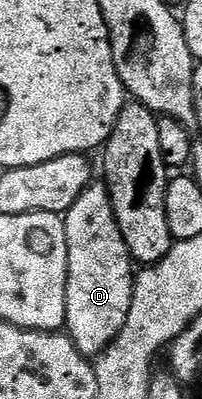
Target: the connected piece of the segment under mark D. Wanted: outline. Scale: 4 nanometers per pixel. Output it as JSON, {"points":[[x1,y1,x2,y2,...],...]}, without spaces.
{"points":[[93,181,63,216,68,246,66,331,84,355,99,357,126,325,132,300,134,260,118,229,107,186]]}

